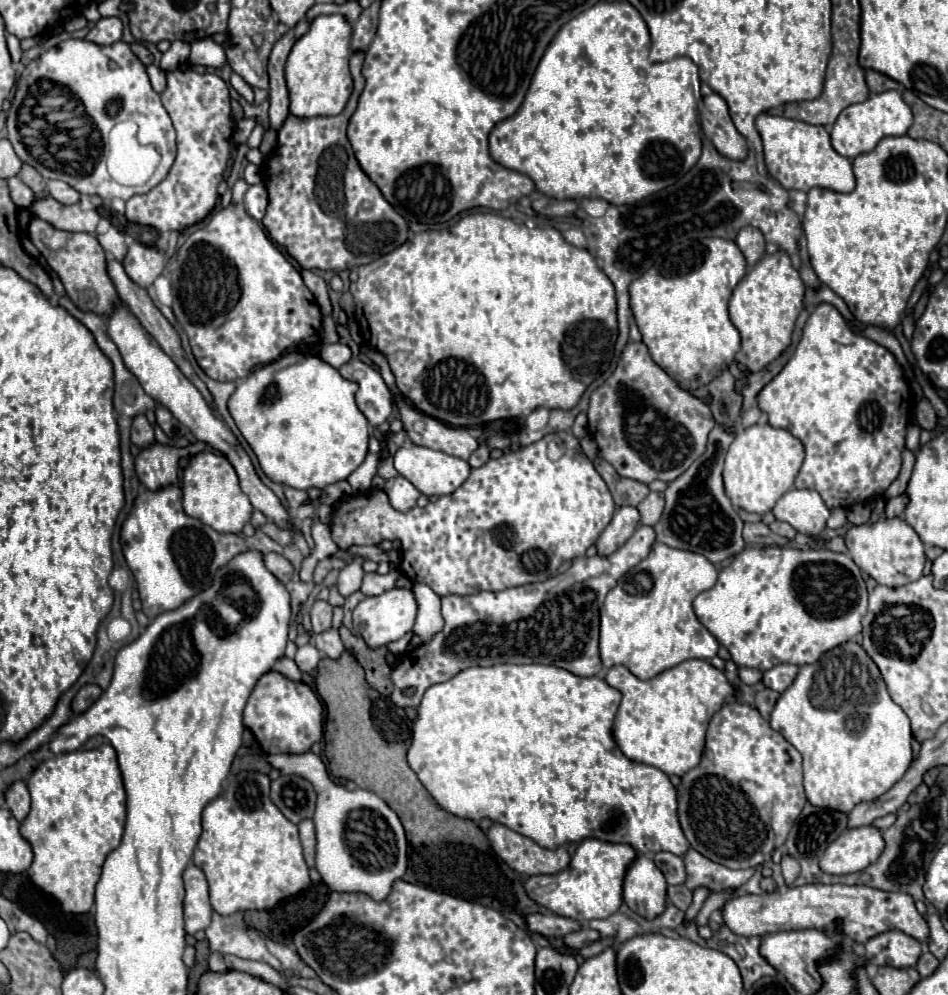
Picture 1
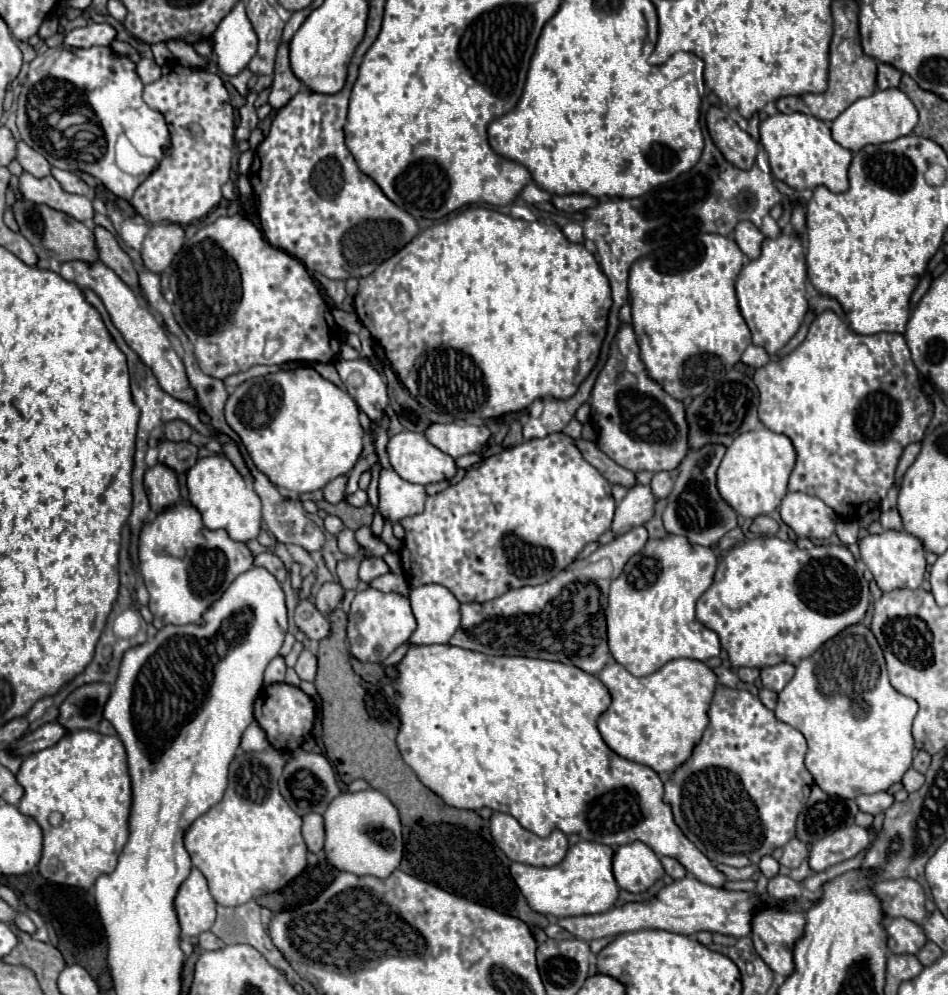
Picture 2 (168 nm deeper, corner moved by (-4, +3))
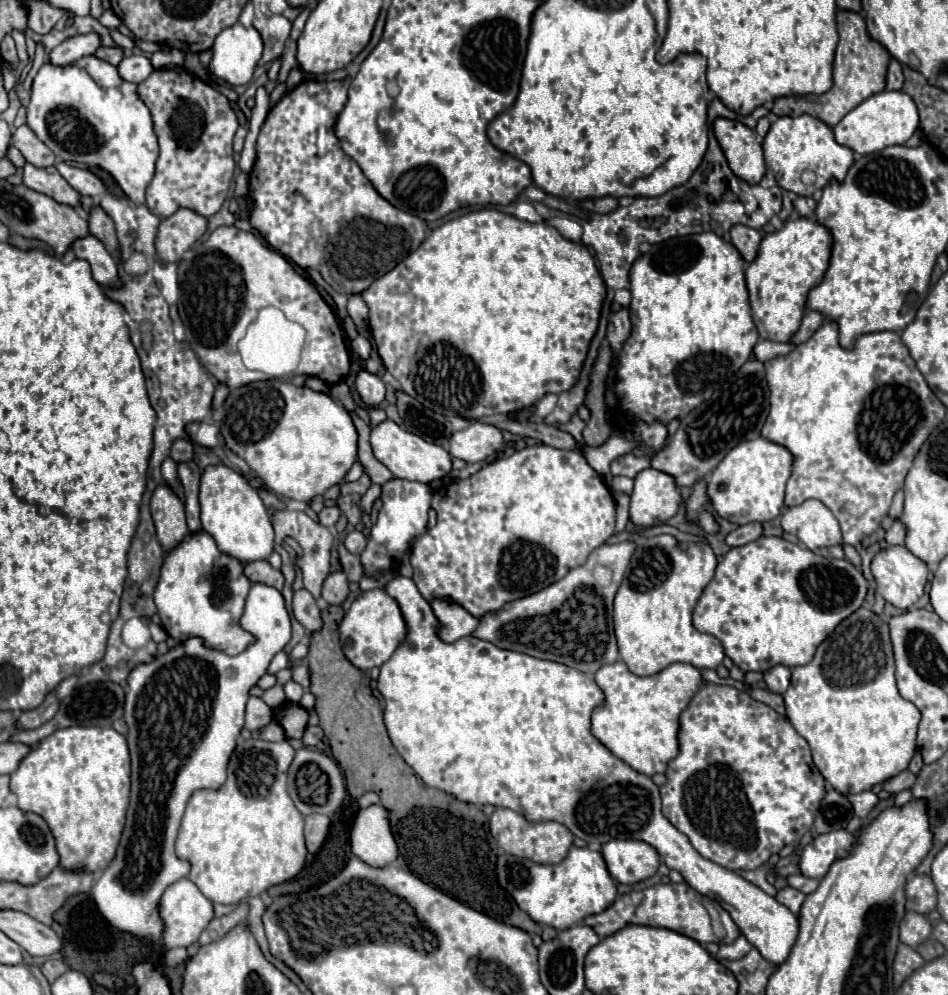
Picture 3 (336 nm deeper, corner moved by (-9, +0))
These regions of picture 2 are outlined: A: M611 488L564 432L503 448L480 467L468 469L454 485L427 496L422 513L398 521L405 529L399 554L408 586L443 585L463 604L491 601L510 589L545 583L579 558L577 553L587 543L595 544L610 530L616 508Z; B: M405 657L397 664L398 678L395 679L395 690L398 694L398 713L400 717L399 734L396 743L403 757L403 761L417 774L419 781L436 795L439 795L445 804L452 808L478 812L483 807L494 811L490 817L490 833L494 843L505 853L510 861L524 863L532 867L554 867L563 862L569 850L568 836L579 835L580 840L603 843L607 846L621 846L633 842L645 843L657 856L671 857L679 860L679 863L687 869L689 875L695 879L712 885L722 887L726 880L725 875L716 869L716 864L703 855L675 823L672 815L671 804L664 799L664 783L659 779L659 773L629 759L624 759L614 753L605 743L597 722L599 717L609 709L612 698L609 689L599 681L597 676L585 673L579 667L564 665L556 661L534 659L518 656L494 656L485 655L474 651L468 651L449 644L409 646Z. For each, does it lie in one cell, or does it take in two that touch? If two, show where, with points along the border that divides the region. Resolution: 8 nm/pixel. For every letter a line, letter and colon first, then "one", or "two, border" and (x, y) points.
A: one
B: two, border (494, 812), (507, 812), (523, 827), (542, 837), (556, 829), (567, 836)

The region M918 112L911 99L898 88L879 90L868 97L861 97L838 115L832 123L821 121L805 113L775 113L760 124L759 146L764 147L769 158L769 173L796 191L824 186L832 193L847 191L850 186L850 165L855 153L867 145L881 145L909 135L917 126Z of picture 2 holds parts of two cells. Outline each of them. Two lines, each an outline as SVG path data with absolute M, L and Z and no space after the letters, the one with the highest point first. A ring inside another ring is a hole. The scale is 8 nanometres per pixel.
M876 88L875 93L857 99L841 115L838 115L830 123L830 129L833 140L855 154L867 145L881 145L882 143L895 141L904 135L909 135L914 131L917 122L918 112L915 104L903 91L898 88L885 90Z
M778 112L772 117L768 116L760 124L759 146L764 147L767 152L769 173L772 174L772 177L778 179L778 181L783 181L796 191L815 190L819 186L824 186L832 193L847 191L850 186L850 165L854 154L833 140L830 123L816 119L811 115L805 115L805 113L786 114Z

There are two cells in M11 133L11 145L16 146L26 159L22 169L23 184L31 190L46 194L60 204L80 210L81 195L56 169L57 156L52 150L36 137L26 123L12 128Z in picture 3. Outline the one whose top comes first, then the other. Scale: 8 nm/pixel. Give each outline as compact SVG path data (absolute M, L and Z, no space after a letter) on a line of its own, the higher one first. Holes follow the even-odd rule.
M26 123L18 126L18 128L12 128L11 133L11 145L20 150L27 162L33 166L38 166L38 168L55 165L57 156L36 137L36 134Z
M26 161L22 169L22 177L23 184L31 190L46 194L60 204L73 206L74 209L80 210L80 193L68 184L68 181L58 172L55 165L38 168L38 166L33 166Z

